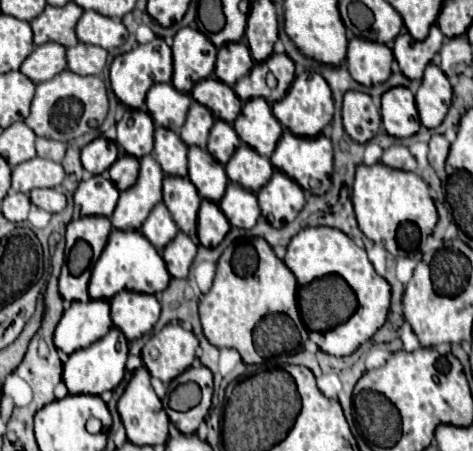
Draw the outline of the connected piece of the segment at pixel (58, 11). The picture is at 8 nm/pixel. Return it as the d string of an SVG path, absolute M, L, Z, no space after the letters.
M68 2L66 6L46 6L40 16L36 16L30 26L34 32L34 44L58 42L62 46L76 46L78 38L74 26L82 16L82 8L76 2Z

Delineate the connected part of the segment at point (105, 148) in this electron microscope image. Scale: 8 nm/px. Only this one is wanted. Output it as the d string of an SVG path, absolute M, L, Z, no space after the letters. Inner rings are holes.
M102 136L94 138L88 146L82 148L82 166L90 174L104 174L118 158L116 142L110 142Z

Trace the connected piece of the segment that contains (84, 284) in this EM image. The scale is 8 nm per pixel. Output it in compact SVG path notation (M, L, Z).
M86 270L84 274L80 274L78 278L60 278L58 280L58 290L60 290L60 296L66 300L66 302L88 302L90 296L88 296L88 280L90 280L90 272Z

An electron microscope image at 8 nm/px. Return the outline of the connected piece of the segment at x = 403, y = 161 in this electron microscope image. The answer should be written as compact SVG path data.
M390 146L388 150L384 150L382 154L382 164L396 168L396 170L406 170L406 172L414 172L416 170L416 160L414 156L408 152L406 146Z

